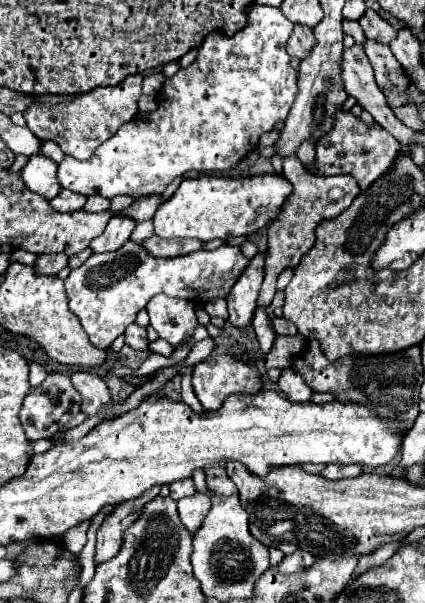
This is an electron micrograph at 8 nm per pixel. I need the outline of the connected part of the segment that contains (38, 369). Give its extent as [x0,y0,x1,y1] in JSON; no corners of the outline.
[29,362,48,388]

